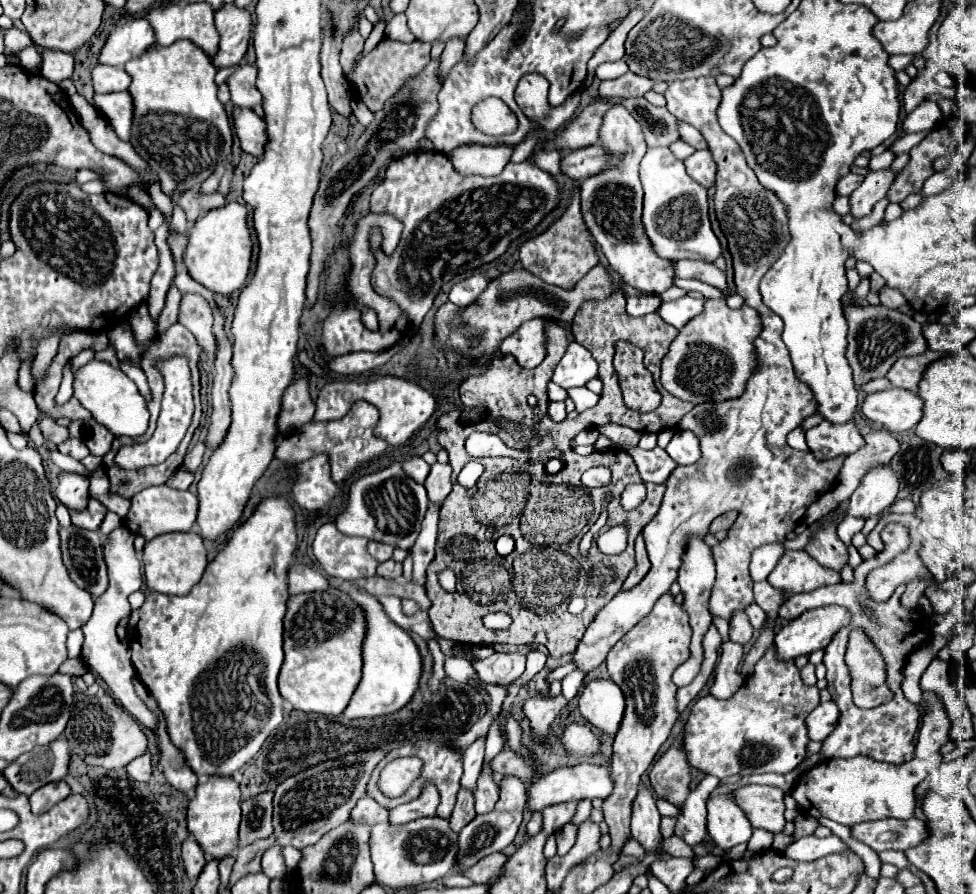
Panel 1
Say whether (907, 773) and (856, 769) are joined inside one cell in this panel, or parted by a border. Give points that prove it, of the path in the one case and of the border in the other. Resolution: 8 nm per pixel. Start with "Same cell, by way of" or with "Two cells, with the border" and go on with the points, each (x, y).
Same cell, by way of (862, 789)

